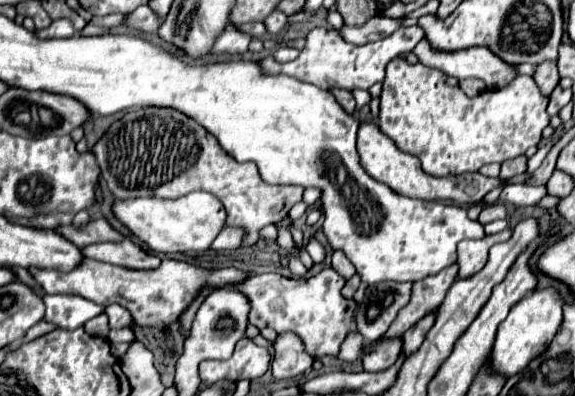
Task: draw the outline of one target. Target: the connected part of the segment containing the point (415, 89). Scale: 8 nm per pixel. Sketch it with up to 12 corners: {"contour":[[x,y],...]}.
{"contour":[[392,59],[378,127],[426,173],[502,163],[550,123],[530,75],[468,97]]}

